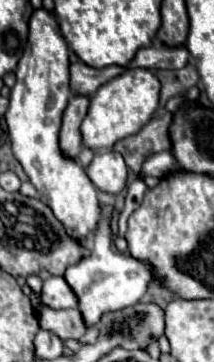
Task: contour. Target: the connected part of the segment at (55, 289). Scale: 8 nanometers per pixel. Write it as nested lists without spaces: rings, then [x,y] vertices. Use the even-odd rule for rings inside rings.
[[[49,277],[43,283],[43,293],[41,293],[43,305],[51,309],[67,309],[67,307],[77,307],[77,297],[71,291],[71,287],[65,283],[63,277]]]

